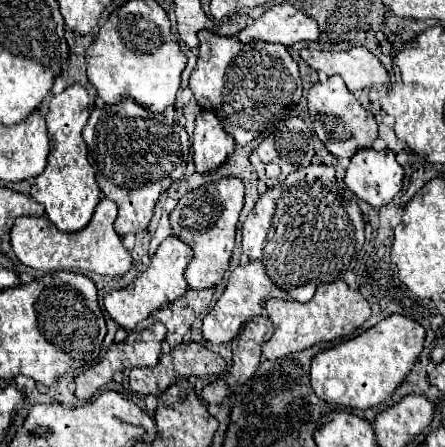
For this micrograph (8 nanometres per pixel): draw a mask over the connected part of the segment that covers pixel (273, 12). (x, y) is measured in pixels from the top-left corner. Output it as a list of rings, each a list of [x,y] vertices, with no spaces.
[[[282,2],[266,10],[258,20],[248,24],[240,34],[240,42],[250,44],[254,40],[292,46],[296,42],[318,40],[320,30],[316,20],[296,10],[292,4]]]

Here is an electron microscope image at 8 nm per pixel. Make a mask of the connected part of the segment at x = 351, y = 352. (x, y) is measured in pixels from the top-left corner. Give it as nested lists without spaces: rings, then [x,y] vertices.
[[[394,314],[384,318],[370,330],[358,334],[356,338],[350,338],[316,354],[310,372],[310,384],[316,396],[330,404],[360,410],[382,404],[412,372],[412,366],[422,352],[424,334],[426,330],[418,322]]]

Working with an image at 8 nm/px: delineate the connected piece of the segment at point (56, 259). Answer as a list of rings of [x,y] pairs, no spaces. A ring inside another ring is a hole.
[[[102,198],[96,206],[96,212],[90,220],[90,224],[84,230],[78,232],[60,232],[46,216],[42,218],[18,218],[14,220],[14,226],[10,230],[12,236],[12,248],[16,258],[30,268],[42,270],[42,272],[56,272],[56,270],[88,270],[102,276],[124,276],[132,268],[132,256],[124,248],[122,238],[114,232],[114,220],[116,220],[116,204],[110,198]]]

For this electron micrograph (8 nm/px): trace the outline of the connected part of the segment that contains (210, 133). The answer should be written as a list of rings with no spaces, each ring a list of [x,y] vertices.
[[[202,110],[196,116],[192,150],[194,166],[200,174],[208,174],[220,168],[234,154],[234,138],[224,132],[214,112]]]

